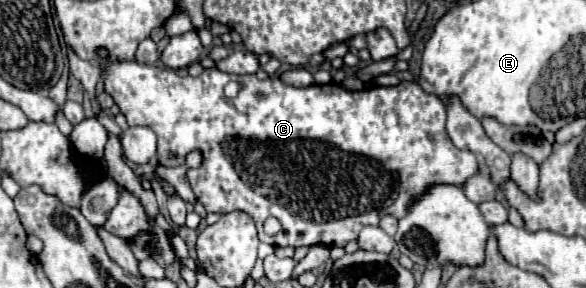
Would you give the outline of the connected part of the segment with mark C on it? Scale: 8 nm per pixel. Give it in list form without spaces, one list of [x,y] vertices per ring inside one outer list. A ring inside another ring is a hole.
[[[110,62],[108,68],[104,70],[104,90],[114,98],[114,102],[120,106],[120,112],[126,116],[128,126],[148,126],[154,130],[158,136],[158,160],[164,166],[178,166],[184,164],[186,154],[194,148],[200,148],[206,154],[206,160],[202,168],[198,170],[188,170],[188,182],[192,186],[192,192],[196,198],[204,204],[206,212],[216,212],[216,214],[226,214],[232,210],[244,210],[248,212],[256,226],[258,226],[258,236],[262,242],[272,244],[272,246],[314,246],[314,244],[326,244],[326,246],[344,246],[346,242],[354,240],[358,232],[366,224],[378,224],[382,216],[392,214],[396,218],[402,218],[406,214],[406,204],[422,194],[428,186],[432,184],[456,184],[462,186],[470,176],[478,172],[478,160],[470,150],[460,150],[448,140],[446,134],[446,108],[442,100],[434,94],[428,94],[420,88],[418,82],[400,82],[398,86],[374,86],[374,88],[364,88],[360,92],[350,92],[340,84],[312,84],[306,88],[296,88],[296,86],[286,86],[280,82],[278,76],[270,76],[266,80],[258,80],[254,74],[250,76],[236,76],[236,74],[226,74],[220,72],[218,68],[206,68],[200,76],[178,76],[170,68],[160,68],[160,66],[148,66],[148,64],[138,64],[138,62]],[[236,80],[242,84],[242,90],[238,92],[236,98],[226,98],[224,96],[224,86]],[[268,216],[276,216],[282,224],[282,230],[276,236],[266,236],[264,234],[264,220]]]

